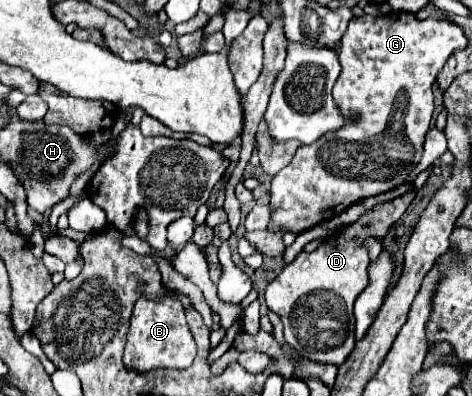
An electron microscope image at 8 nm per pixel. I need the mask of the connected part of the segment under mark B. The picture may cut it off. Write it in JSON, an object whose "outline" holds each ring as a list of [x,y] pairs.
{"outline":[[[166,290],[166,298],[162,302],[152,302],[142,296],[136,302],[130,318],[124,364],[142,372],[156,368],[188,368],[194,362],[194,356],[196,344],[186,324],[184,306],[170,296],[170,290]]]}

